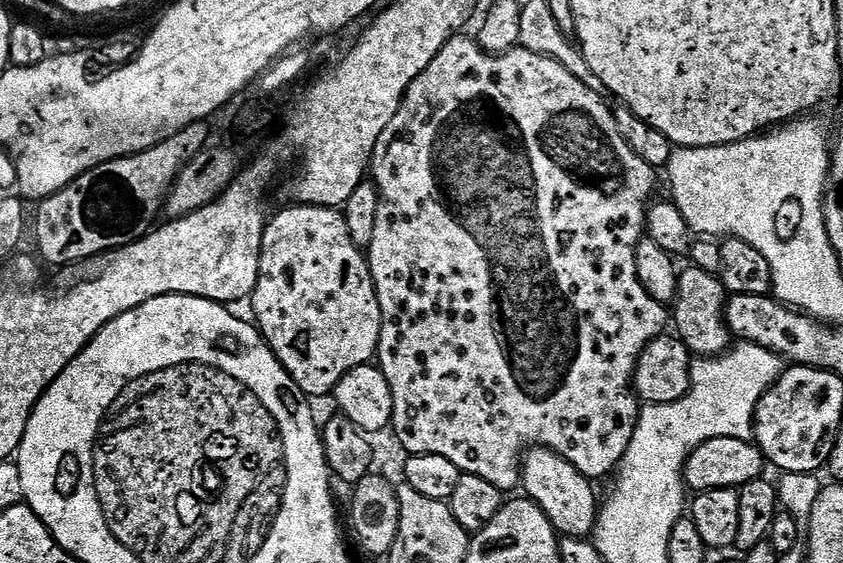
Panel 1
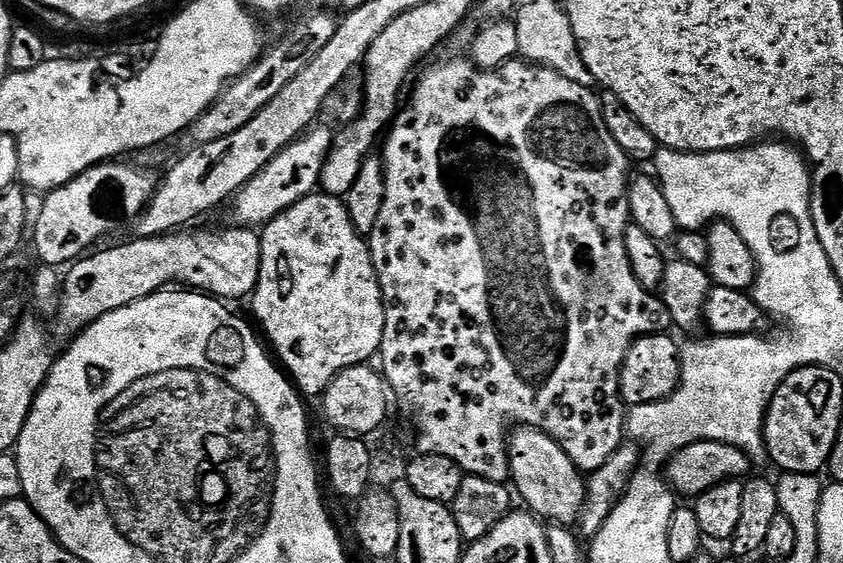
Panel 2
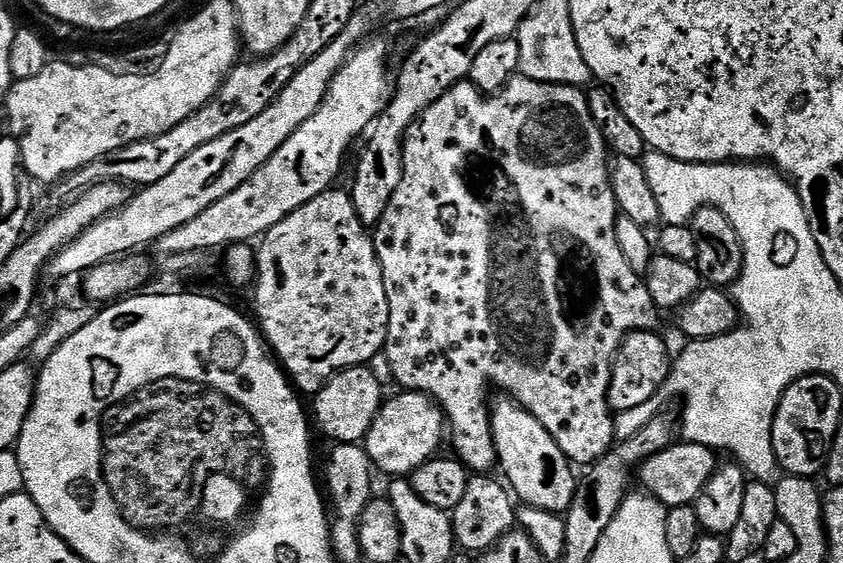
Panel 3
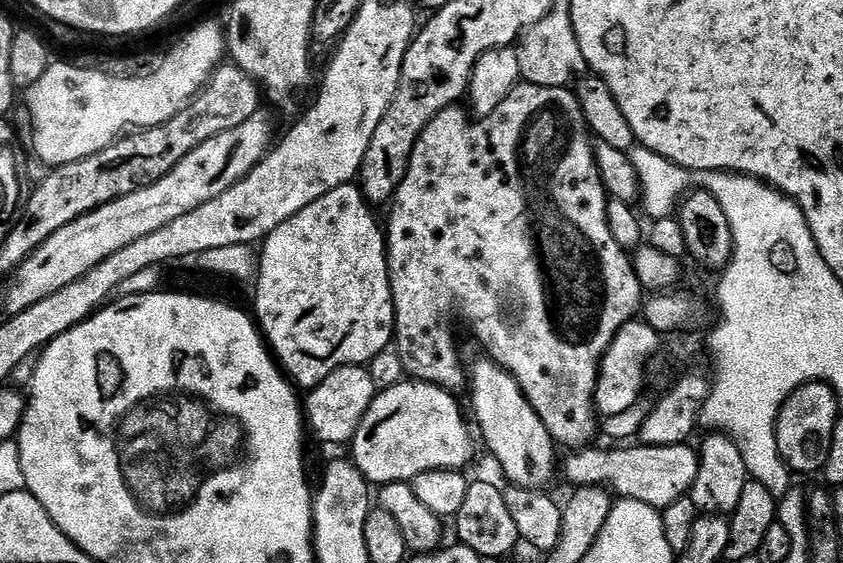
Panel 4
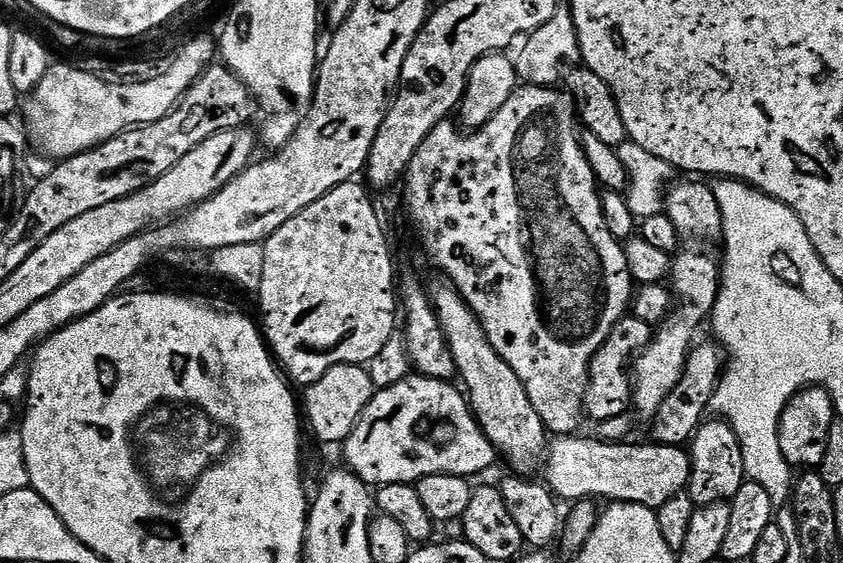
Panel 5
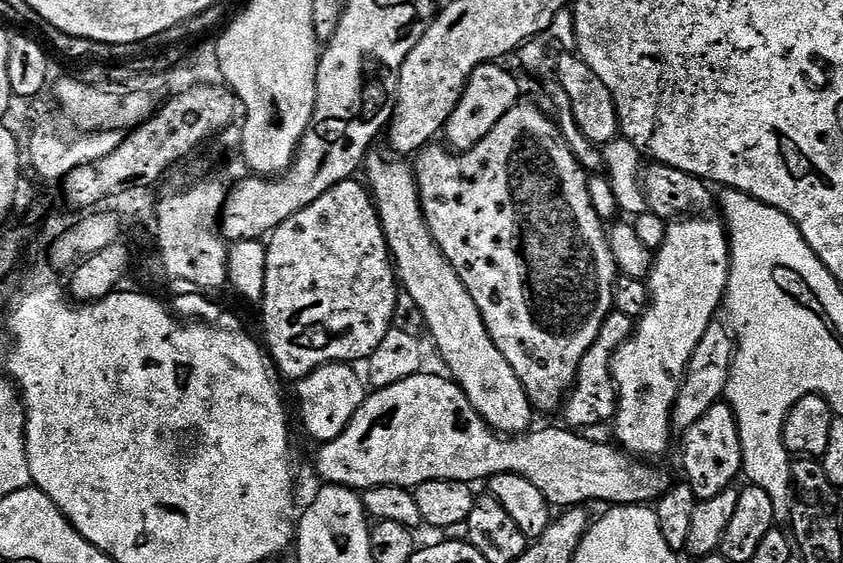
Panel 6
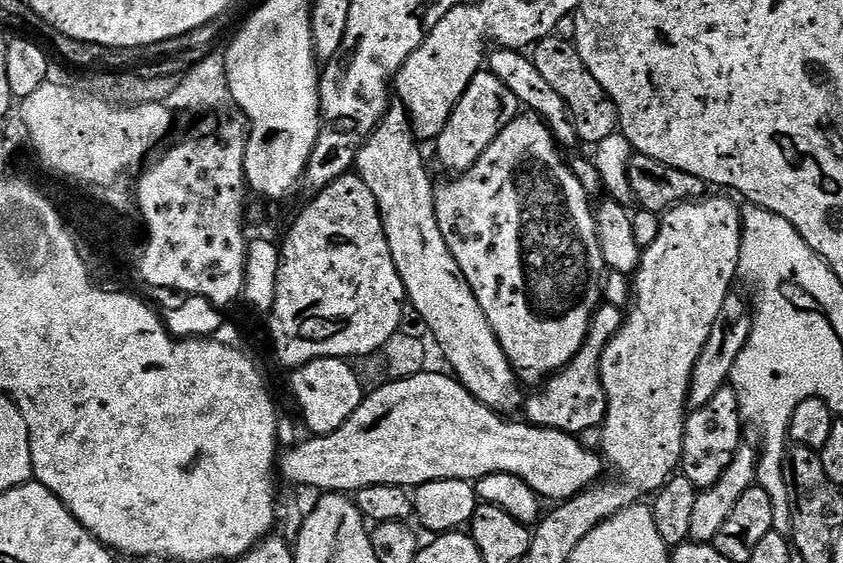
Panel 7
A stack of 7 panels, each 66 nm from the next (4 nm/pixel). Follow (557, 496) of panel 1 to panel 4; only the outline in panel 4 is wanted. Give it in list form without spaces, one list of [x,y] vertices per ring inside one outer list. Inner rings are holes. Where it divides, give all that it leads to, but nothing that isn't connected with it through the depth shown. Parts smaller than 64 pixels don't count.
[[[483,359],[470,368],[470,388],[472,384],[472,408],[476,411],[476,424],[484,435],[484,444],[500,463],[509,485],[533,490],[547,489],[556,472],[558,476],[557,445],[542,418],[538,418],[534,406],[530,406],[520,383],[506,369],[493,364],[491,359]]]

